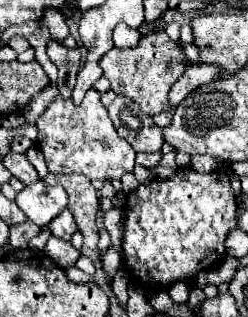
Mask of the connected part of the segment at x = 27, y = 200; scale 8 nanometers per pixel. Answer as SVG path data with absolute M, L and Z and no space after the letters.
M38 180L16 196L16 204L32 224L44 228L66 208L68 196L62 186L48 186L44 180Z

